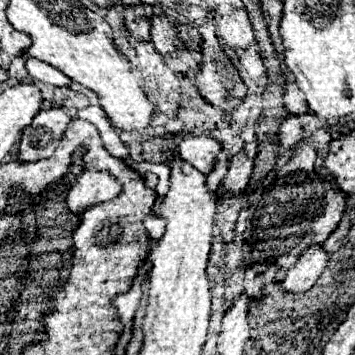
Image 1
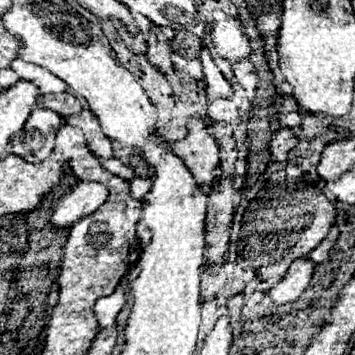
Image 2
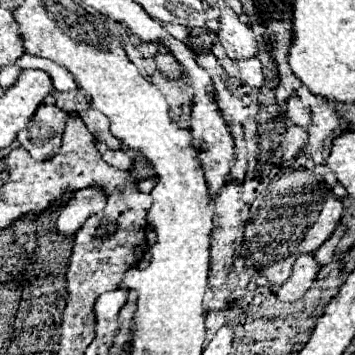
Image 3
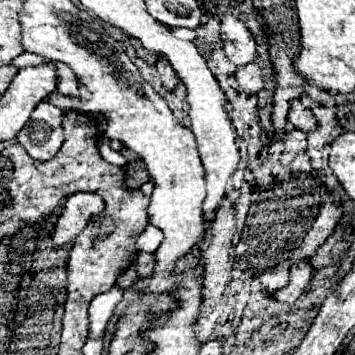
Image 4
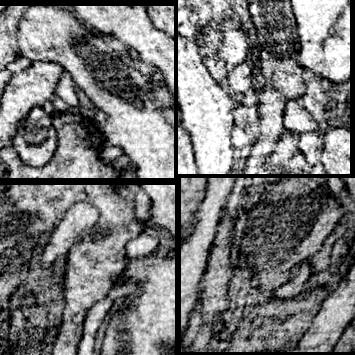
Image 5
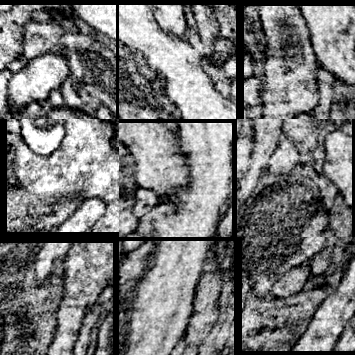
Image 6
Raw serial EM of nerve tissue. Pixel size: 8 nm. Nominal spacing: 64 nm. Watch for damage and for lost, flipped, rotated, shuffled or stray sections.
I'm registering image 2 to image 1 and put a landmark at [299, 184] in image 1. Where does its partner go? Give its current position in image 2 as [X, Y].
[290, 190]

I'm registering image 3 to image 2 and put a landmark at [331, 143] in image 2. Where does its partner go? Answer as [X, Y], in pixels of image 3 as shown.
[339, 136]

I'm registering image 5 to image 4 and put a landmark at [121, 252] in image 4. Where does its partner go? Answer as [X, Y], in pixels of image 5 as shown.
[118, 259]

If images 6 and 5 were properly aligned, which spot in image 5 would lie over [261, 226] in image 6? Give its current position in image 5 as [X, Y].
[268, 223]

